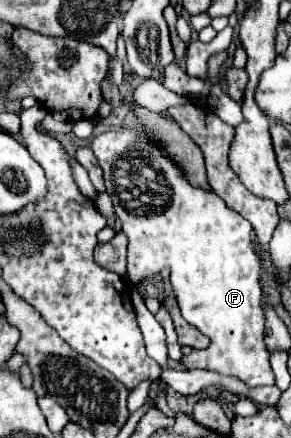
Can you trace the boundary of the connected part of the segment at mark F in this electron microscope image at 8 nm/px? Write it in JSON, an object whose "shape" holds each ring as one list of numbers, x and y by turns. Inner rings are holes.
{"shape":[[121,127,119,131,107,131,107,133,101,133,99,137,95,137,91,141,91,149,95,153,95,157,99,159,99,165,103,169,103,179,105,179,105,187,107,187,107,193,111,195,113,199,113,205,115,205,115,213,121,221,121,231,127,235,129,239,129,245,127,245,127,275,129,279,137,285,139,281,147,279,147,277,155,277,159,275,165,267,169,267,171,271,171,285,175,289,175,299,179,303,179,309,181,309,181,315,187,323,191,323,193,327,197,327,203,335,207,335,211,339,209,347,203,349,203,351,193,351,191,355,183,357,183,365,187,369,211,369,211,371,219,371,223,375,235,375,239,377,241,381,245,381,247,385,255,387,255,385,273,385,275,383,275,377,273,377,273,369,271,369,271,363,269,363,269,353,265,351,265,343,263,343,263,337,265,337,265,315,263,315,263,307,261,307,261,287,259,287,259,257,255,255,251,243,253,243,253,227,247,219,243,219,239,213,231,211,227,207,227,203,217,197,213,191,207,191,203,187,193,187,191,183,187,183,187,175,183,175,183,167,179,167,177,163,171,163,171,159,167,159,167,155,163,155,163,145,161,143,151,143,149,139,143,139,143,131,139,131,139,127]]}

